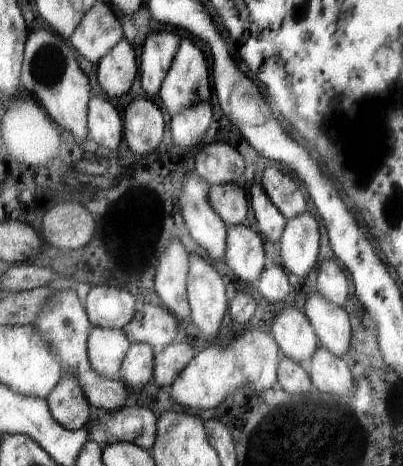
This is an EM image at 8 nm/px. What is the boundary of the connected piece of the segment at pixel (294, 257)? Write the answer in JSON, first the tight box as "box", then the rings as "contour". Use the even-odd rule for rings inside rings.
{"box":[280,210,320,278],"contour":[[[306,210],[286,221],[280,241],[280,254],[286,272],[304,278],[318,267],[320,233],[316,219]]]}

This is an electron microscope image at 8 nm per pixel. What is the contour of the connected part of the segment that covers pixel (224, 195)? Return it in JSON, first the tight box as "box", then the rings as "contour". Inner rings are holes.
{"box":[209,183,246,226],"contour":[[[236,183],[212,185],[209,188],[209,201],[214,212],[227,224],[236,226],[246,220],[246,194]]]}

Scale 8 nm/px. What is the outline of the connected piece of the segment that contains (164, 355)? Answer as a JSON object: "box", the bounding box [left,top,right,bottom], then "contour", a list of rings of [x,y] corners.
{"box":[155,340,196,386],"contour":[[[184,340],[168,344],[162,352],[155,352],[155,383],[172,386],[196,356],[196,350]]]}

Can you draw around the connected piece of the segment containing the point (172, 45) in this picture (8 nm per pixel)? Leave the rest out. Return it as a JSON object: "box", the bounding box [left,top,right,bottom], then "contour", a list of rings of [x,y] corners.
{"box":[139,28,178,94],"contour":[[[160,28],[151,32],[142,47],[139,60],[140,84],[148,94],[157,94],[172,59],[178,50],[178,35]]]}

